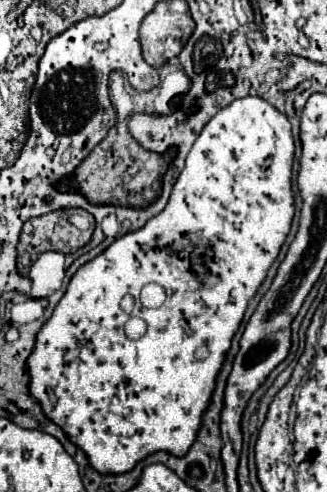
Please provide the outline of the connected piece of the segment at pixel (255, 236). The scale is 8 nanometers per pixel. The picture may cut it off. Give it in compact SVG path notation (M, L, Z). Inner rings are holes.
M261 96L237 98L211 118L195 140L165 210L153 216L143 228L117 238L105 252L73 274L53 316L37 332L35 348L25 370L31 376L29 394L41 404L45 416L63 428L69 440L87 454L89 466L97 472L105 476L131 472L139 460L155 452L173 452L173 456L181 456L181 452L197 438L197 424L203 422L205 408L209 408L217 374L221 372L231 340L239 330L249 298L255 296L265 280L267 270L275 262L291 230L295 214L291 168L293 136L287 116L277 112L277 108ZM187 232L199 232L213 242L215 268L211 268L211 272L221 276L217 286L205 288L199 284L189 270L189 260L181 254L173 256L167 250L167 246L177 244ZM217 240L227 244L233 242L233 252L227 252L231 246L225 248L225 244L217 250ZM149 282L161 284L167 292L167 300L159 308L143 310L139 292ZM127 294L135 298L133 314L123 312L119 306L121 298ZM129 316L147 320L147 334L143 338L129 340L125 336L123 324Z

